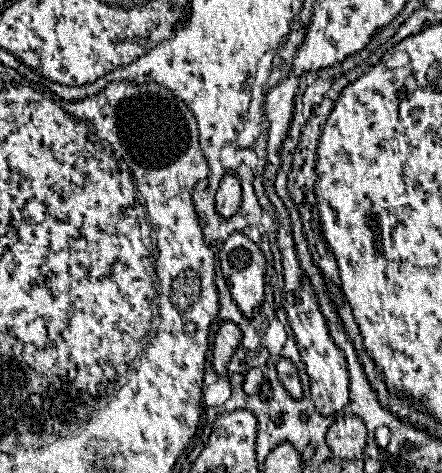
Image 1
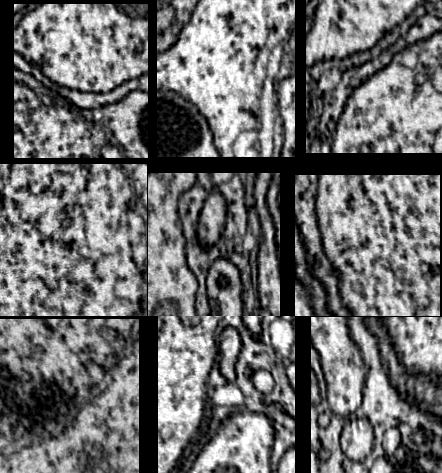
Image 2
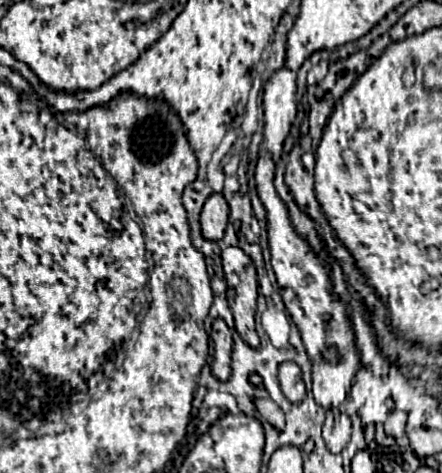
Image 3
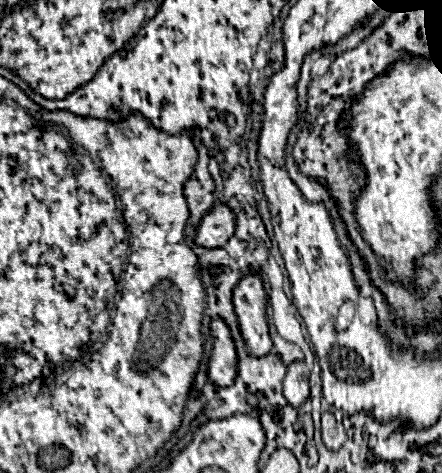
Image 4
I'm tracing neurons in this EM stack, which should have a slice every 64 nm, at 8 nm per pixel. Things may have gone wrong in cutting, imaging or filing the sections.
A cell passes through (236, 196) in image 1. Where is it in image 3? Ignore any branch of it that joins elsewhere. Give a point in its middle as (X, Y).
(216, 214)

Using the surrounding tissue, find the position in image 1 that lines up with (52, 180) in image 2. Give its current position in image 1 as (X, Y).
(49, 177)

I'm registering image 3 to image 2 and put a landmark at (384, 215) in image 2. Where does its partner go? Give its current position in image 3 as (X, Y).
(387, 203)

